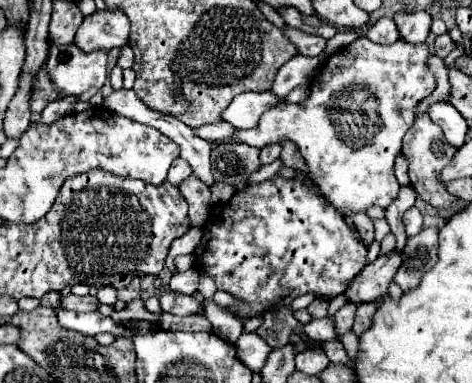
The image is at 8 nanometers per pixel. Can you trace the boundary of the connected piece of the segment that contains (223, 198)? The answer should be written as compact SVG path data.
M217 182L211 187L212 202L214 204L227 203L234 195L234 189L231 185Z

